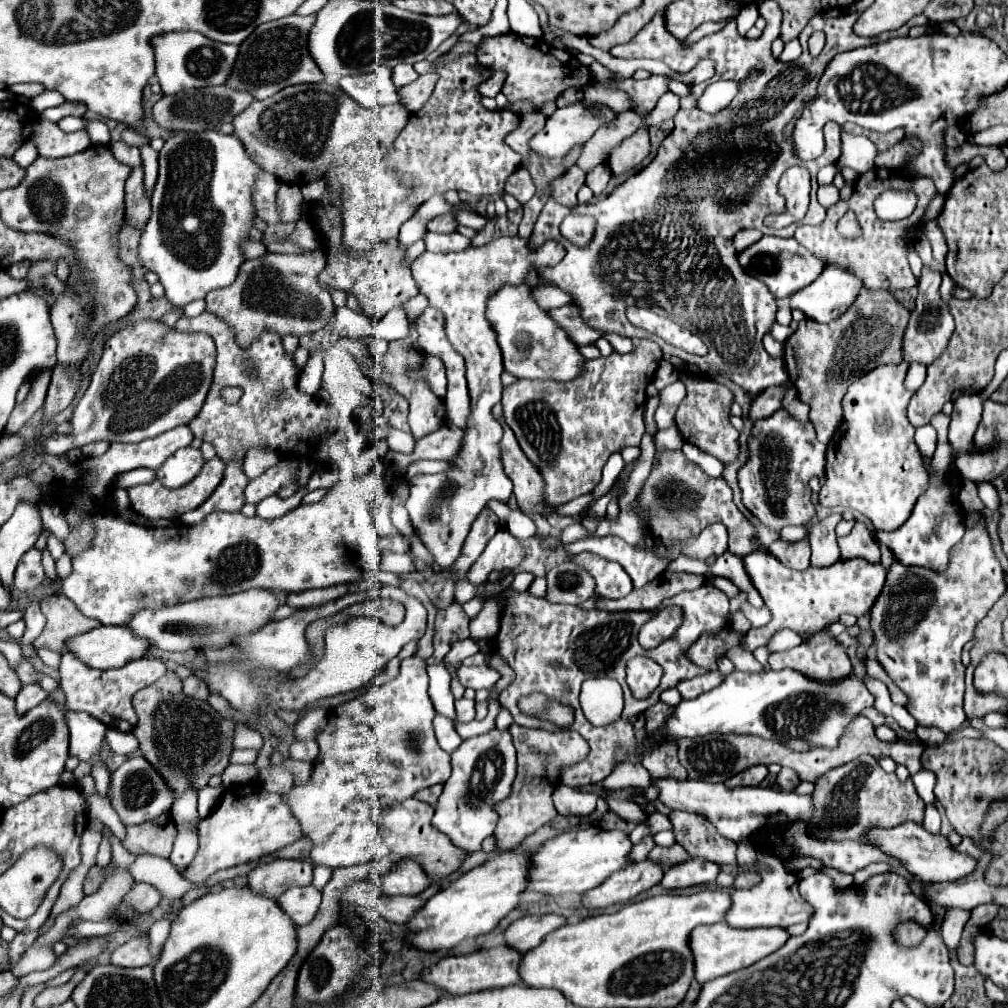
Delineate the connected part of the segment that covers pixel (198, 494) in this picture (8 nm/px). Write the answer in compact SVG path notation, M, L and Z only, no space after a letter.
M210 459L204 463L200 475L190 481L188 485L184 487L178 487L178 489L166 489L162 487L158 481L152 481L152 483L146 483L146 485L136 485L136 487L130 487L128 489L128 497L130 497L130 505L132 509L142 515L142 517L148 517L148 519L158 519L158 517L166 517L166 519L178 519L180 515L184 515L186 511L192 511L196 507L200 507L212 493L214 489L218 487L218 483L222 481L222 475L224 475L224 463L220 459Z

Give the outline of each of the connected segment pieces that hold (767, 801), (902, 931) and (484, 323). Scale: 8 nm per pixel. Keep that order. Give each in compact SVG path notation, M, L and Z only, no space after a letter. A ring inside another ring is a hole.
M652 779L652 785L658 787L660 795L658 799L670 807L670 809L680 809L680 811L692 811L698 815L704 815L714 823L720 835L732 839L732 841L742 841L746 839L754 829L764 827L766 815L770 811L784 811L790 815L790 819L806 817L810 815L810 795L796 795L796 793L786 793L786 791L776 791L776 789L764 789L764 787L736 787L728 789L724 783L702 783L702 781L692 781L692 779Z
M915 921L900 923L894 930L898 943L905 947L914 947L922 942L928 930Z
M498 237L482 247L472 247L470 251L460 253L438 255L426 251L412 263L412 275L420 295L428 299L430 307L444 315L446 339L466 361L466 379L472 399L472 413L468 419L468 429L464 431L464 449L462 455L452 461L456 467L436 475L416 475L410 481L410 499L406 509L412 523L424 523L424 527L430 525L430 535L440 537L436 539L440 541L440 545L436 545L440 547L436 555L446 553L446 543L448 551L454 549L454 535L456 541L462 541L462 533L466 539L474 519L490 499L506 503L512 495L512 481L504 473L500 461L498 443L502 439L502 427L492 417L492 407L500 401L504 389L500 381L504 365L496 329L486 319L486 301L504 285L524 285L530 271L536 271L538 267L554 267L558 261L562 261L564 253L564 247L554 241L546 241L544 245L530 249L530 241L522 237ZM436 513L440 513L440 521L436 519ZM434 525L436 531L432 529Z

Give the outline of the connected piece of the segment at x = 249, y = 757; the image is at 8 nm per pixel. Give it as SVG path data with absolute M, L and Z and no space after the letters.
M246 749L246 751L232 751L230 755L230 763L234 765L248 765L248 763L254 763L256 761L256 751L252 749Z

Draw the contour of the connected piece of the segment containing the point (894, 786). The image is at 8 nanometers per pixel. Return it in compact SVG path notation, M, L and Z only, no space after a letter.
M862 755L846 765L834 767L814 781L814 811L808 819L808 835L818 841L864 841L872 829L892 829L906 821L924 821L924 801L914 791L914 783L898 781L896 773L886 773L872 755Z

